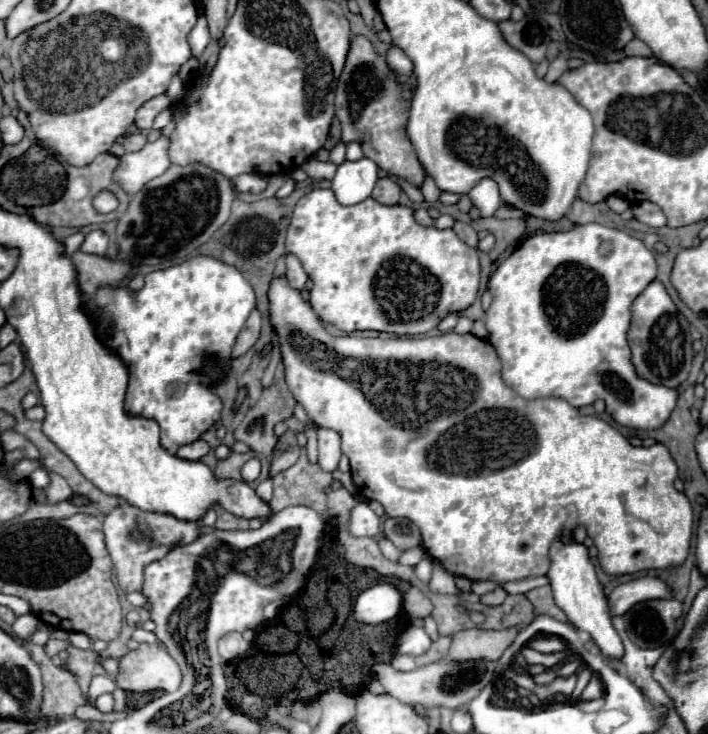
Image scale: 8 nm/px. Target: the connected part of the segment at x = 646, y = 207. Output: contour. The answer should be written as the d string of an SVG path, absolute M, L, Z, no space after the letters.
M649 201L636 203L632 206L632 212L638 221L650 227L660 228L667 223L667 219L661 209Z

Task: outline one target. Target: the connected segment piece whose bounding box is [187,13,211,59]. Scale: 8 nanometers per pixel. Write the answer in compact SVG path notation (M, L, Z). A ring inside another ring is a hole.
M201 13L199 15L199 19L197 19L197 23L195 23L195 27L191 29L191 33L189 33L189 37L187 37L187 41L189 41L189 45L191 45L191 51L193 51L193 57L201 57L201 53L205 51L205 47L209 45L209 41L211 41L211 37L209 37L209 27L207 27L207 19L205 19L205 15Z

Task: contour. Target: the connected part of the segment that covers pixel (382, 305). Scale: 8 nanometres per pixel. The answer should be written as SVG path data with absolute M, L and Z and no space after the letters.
M313 189L295 205L285 247L287 253L293 253L303 263L303 269L313 281L309 303L315 313L345 333L375 329L395 335L421 335L437 327L447 313L467 309L479 291L477 249L465 245L453 229L439 231L419 225L409 207L387 207L371 197L345 207L335 199L331 189Z

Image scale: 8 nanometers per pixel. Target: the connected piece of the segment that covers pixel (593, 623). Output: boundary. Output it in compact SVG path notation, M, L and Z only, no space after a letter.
M557 539L551 547L551 569L549 569L547 575L551 579L555 603L563 609L563 613L569 617L569 621L577 629L587 631L591 635L591 641L599 647L601 655L607 661L621 661L621 657L625 655L623 643L621 643L621 637L611 623L611 609L609 609L607 597L605 597L605 593L603 593L603 589L597 581L595 567L589 561L587 547L573 543L573 541L561 543Z

